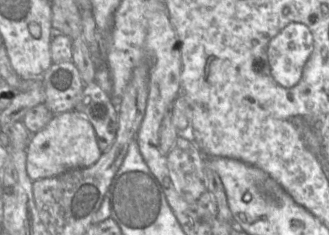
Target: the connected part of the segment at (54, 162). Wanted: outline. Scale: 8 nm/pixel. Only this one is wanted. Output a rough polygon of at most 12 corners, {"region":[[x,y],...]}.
{"region":[[75,109],[53,115],[26,146],[32,181],[101,156]]}

